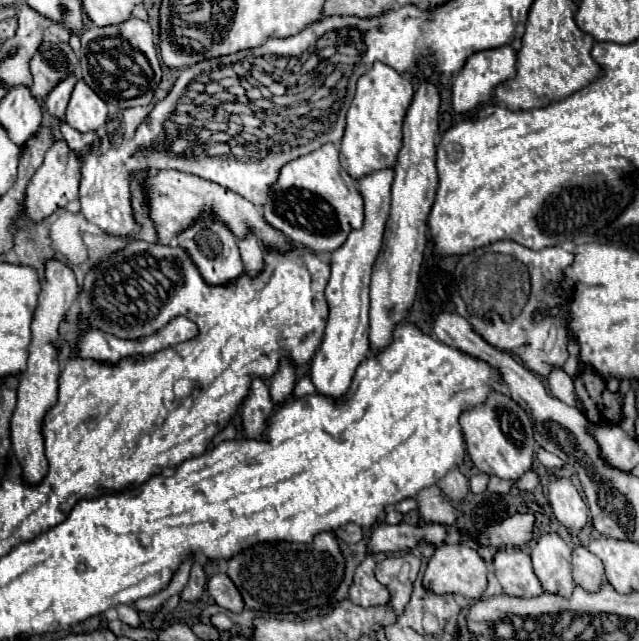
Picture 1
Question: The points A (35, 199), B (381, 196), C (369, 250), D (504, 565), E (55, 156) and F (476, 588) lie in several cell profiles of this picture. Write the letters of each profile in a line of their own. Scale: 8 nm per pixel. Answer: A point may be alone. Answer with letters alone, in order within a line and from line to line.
A E
B C
D
F

